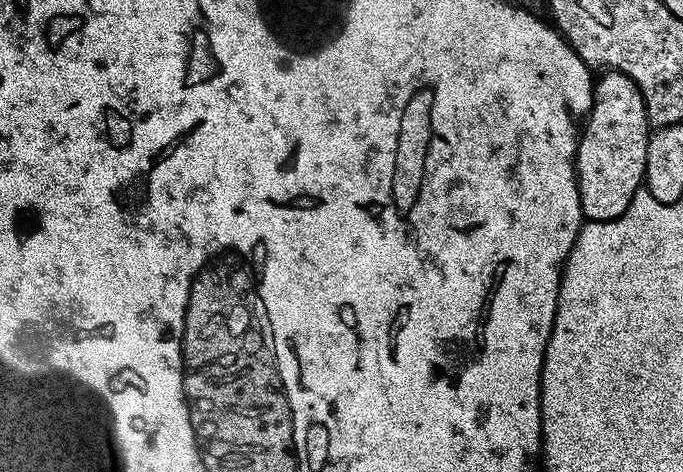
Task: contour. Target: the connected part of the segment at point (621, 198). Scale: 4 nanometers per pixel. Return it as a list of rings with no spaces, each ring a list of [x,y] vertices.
[[[605,71],[593,85],[593,102],[576,148],[576,181],[579,206],[585,221],[614,221],[628,208],[645,181],[650,135],[644,95],[621,72]]]

